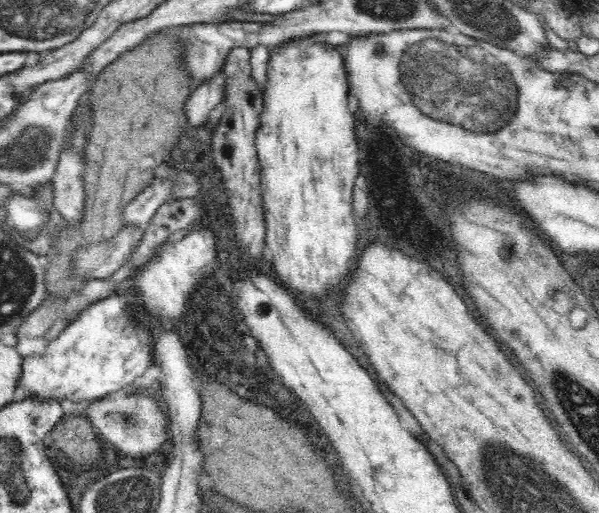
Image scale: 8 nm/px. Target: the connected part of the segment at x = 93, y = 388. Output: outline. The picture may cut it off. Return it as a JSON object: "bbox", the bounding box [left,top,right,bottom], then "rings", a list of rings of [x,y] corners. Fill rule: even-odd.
{"bbox":[17,294,151,405],"rings":[[[111,294],[107,299],[103,298],[99,301],[94,301],[91,307],[81,311],[81,313],[73,319],[73,321],[68,325],[59,329],[52,339],[46,341],[43,345],[41,351],[35,351],[30,353],[35,353],[35,355],[27,355],[23,357],[21,361],[21,373],[19,373],[19,379],[17,379],[17,387],[23,387],[29,395],[29,399],[37,399],[37,402],[41,402],[41,405],[47,402],[57,402],[57,401],[69,401],[69,403],[93,403],[99,402],[109,396],[113,396],[115,393],[120,393],[123,391],[128,391],[130,386],[133,385],[135,378],[143,375],[146,369],[151,365],[151,350],[149,350],[149,338],[147,334],[141,329],[137,329],[137,326],[133,323],[133,318],[131,318],[130,311],[128,311],[128,303]]]}

